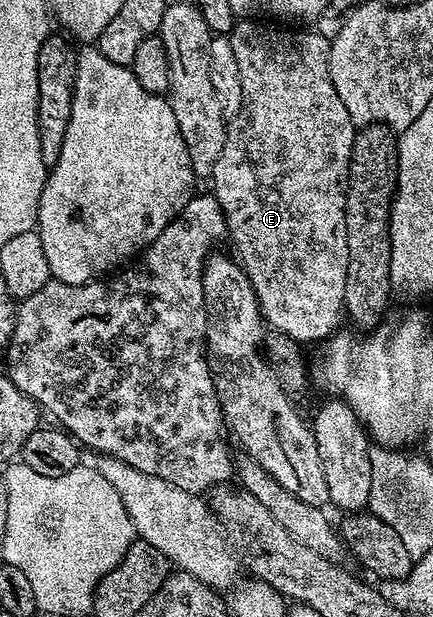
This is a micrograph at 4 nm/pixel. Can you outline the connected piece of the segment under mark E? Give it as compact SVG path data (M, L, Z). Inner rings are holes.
M242 18L235 23L234 28L228 34L240 70L242 105L237 114L229 117L224 150L220 150L220 158L216 158L214 167L212 194L220 202L226 219L229 243L234 243L235 253L233 252L233 255L246 272L248 282L258 299L258 308L262 312L263 321L273 331L288 334L288 338L297 340L303 346L309 346L313 340L318 340L317 342L329 340L339 329L338 322L344 318L342 299L348 278L348 246L346 245L344 214L346 213L346 191L348 190L348 166L356 126L352 118L348 118L348 110L344 110L344 102L340 102L340 94L336 94L336 86L332 86L330 41L325 40L317 30L302 31L306 30L295 30L290 26L275 26L273 23L259 22L254 18Z

